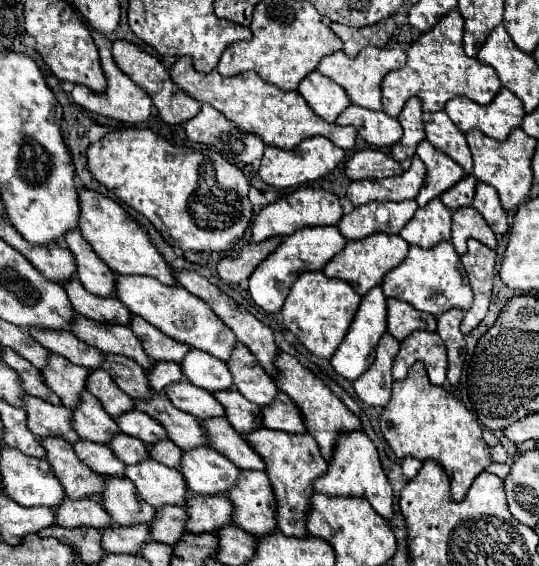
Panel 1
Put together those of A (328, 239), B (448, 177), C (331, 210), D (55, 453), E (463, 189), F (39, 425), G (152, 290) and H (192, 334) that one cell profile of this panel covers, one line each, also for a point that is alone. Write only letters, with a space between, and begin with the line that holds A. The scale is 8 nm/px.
A
B
C
D
E
F
G H

